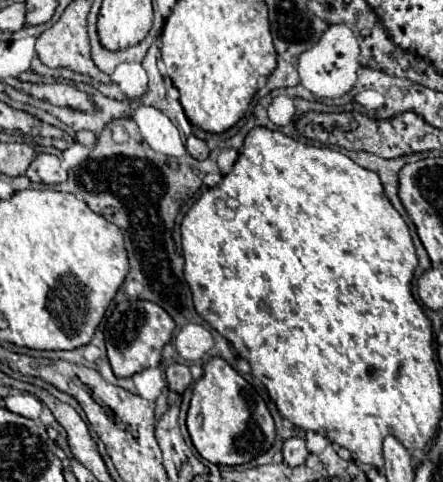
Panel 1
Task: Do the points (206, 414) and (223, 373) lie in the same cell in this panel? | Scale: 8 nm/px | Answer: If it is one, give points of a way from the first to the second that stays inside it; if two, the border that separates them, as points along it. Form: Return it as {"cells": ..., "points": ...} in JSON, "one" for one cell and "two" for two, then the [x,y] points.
{"cells":"one","points":[[222,395]]}

